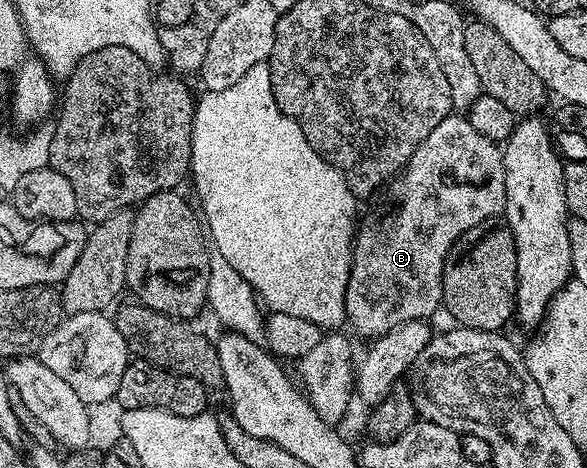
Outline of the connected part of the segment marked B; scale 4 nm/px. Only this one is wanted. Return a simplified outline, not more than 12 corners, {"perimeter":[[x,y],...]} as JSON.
{"perimeter":[[450,115],[362,224],[345,320],[368,339],[442,308],[443,267],[504,210],[498,142]]}

